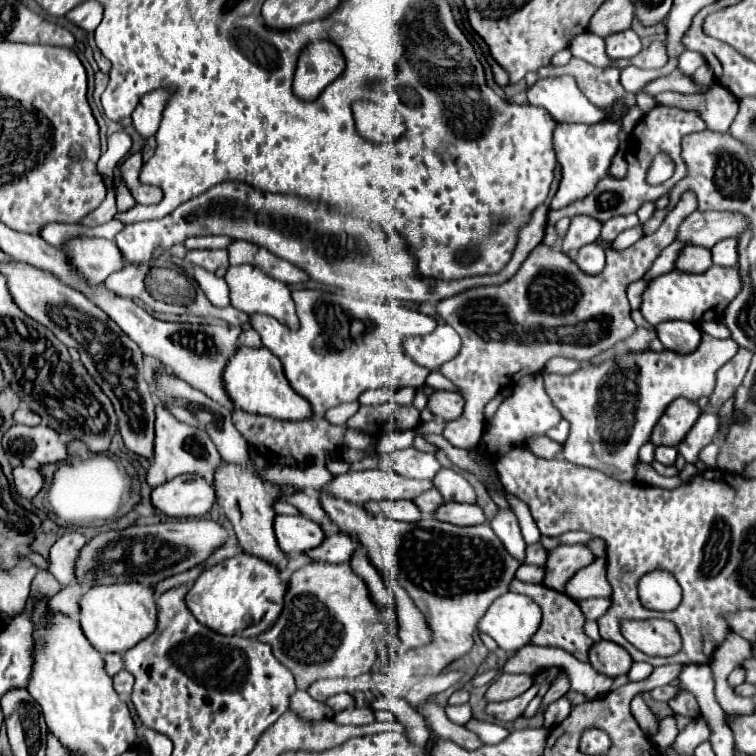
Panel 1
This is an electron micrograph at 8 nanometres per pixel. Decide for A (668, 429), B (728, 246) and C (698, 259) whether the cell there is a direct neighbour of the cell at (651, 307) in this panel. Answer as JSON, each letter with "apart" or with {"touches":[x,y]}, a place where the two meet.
{"A":"apart","B":{"touches":[724,266]},"C":{"touches":[692,272]}}

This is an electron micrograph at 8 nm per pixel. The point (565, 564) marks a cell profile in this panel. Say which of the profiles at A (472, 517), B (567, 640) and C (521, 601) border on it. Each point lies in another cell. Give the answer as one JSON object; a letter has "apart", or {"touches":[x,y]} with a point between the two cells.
{"A":"apart","B":{"touches":[552,588]},"C":"apart"}

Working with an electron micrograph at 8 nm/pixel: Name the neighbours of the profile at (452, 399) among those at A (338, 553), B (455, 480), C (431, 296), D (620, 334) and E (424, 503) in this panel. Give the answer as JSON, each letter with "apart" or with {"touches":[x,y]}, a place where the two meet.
{"A":"apart","B":"apart","C":"apart","D":{"touches":[463,407]},"E":"apart"}

